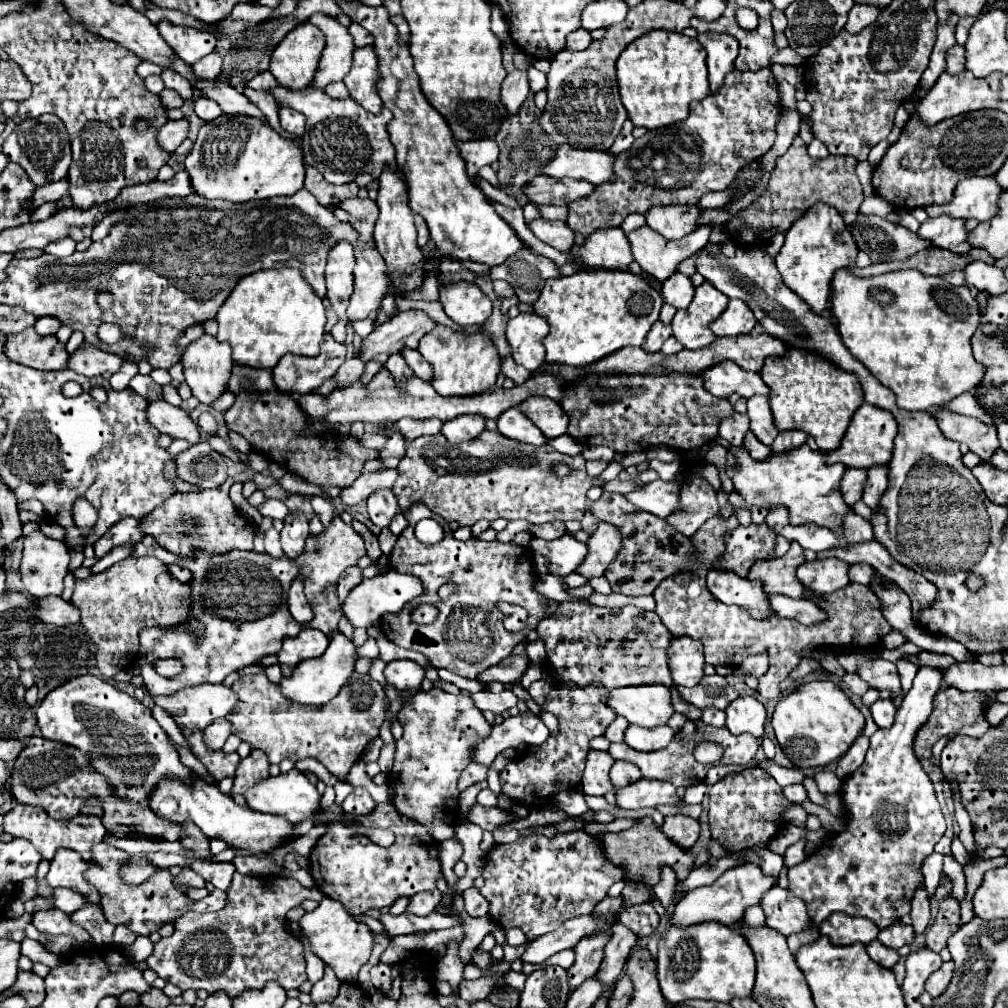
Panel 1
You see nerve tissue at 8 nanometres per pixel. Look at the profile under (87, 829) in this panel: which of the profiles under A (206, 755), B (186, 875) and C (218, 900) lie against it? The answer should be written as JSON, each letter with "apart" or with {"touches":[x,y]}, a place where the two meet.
{"A":"apart","B":"apart","C":{"touches":[92,848]}}

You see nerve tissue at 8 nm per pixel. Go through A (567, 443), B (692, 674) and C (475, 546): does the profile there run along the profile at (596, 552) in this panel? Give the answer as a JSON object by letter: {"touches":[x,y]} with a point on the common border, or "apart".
{"A":"apart","B":"apart","C":"apart"}

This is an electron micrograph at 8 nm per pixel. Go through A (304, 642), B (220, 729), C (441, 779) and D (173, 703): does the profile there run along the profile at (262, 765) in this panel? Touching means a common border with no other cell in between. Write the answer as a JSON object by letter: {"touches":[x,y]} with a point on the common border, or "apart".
{"A":"apart","B":"apart","C":"apart","D":"apart"}

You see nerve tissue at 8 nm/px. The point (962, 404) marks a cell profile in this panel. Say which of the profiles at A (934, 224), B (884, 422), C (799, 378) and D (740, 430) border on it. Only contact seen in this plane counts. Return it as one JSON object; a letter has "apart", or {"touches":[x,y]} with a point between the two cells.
{"A":"apart","B":"apart","C":"apart","D":"apart"}

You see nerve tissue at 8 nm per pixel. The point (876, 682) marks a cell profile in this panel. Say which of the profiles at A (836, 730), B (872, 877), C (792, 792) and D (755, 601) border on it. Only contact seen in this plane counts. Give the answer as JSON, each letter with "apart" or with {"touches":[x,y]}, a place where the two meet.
{"A":"apart","B":{"touches":[901,701]},"C":"apart","D":"apart"}

